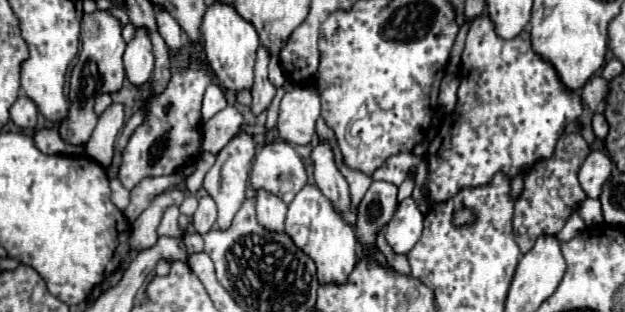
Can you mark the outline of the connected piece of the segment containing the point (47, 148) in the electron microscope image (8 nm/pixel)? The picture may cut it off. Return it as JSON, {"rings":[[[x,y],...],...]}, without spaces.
{"rings":[[[56,129],[36,131],[34,143],[42,153],[62,153],[62,155],[84,155],[86,153],[84,145],[70,145],[68,141],[62,141]]]}

